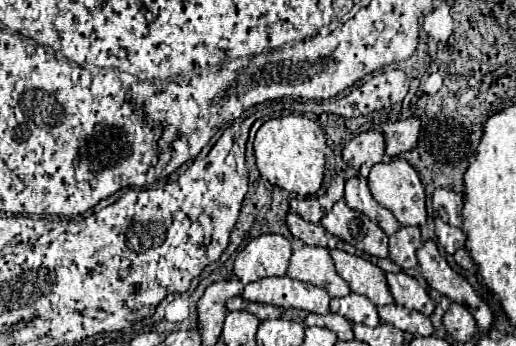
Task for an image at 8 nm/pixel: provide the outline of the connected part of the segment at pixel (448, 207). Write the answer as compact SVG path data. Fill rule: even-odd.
M436 189L434 197L432 197L432 207L436 211L436 215L450 225L459 225L462 227L462 197L456 195L450 189Z

